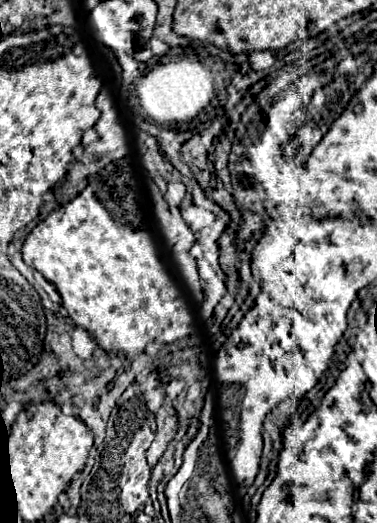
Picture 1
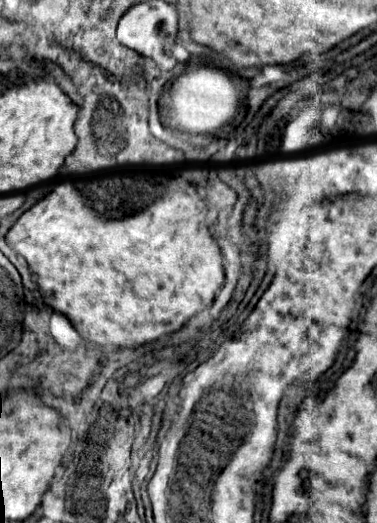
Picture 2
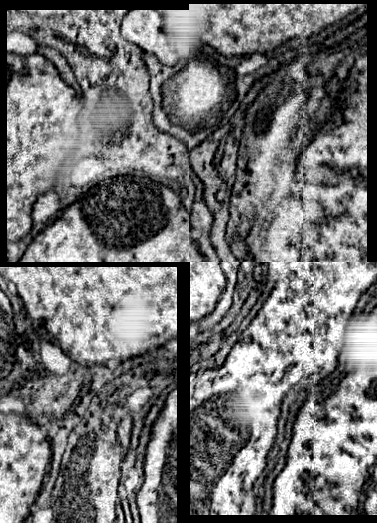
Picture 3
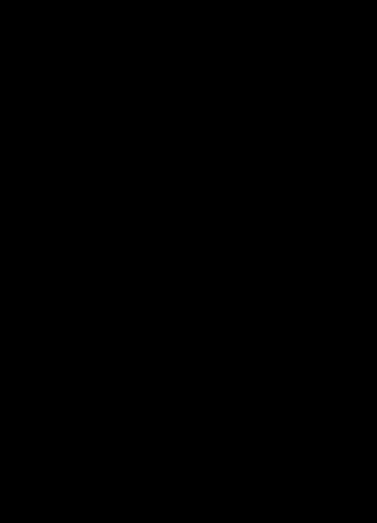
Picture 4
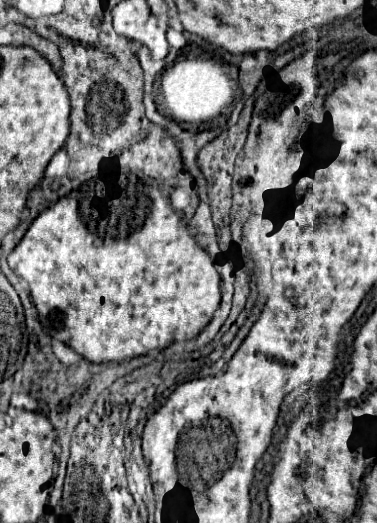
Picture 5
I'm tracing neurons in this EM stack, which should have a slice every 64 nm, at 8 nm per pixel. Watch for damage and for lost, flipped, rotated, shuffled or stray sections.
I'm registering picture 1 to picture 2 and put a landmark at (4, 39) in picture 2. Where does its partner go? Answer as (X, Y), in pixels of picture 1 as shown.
(28, 13)

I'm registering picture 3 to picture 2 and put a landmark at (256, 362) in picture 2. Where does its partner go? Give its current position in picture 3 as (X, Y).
(259, 368)

